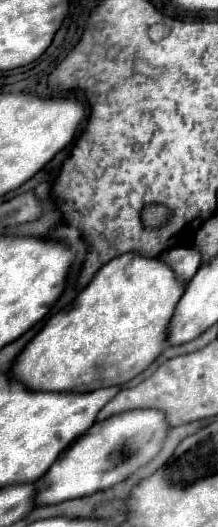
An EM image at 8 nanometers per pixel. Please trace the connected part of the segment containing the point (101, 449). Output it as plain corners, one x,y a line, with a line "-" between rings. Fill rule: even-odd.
154,408
128,410
96,422
52,464
50,472
38,480
38,506
90,496
124,482
160,454
168,430
166,414

